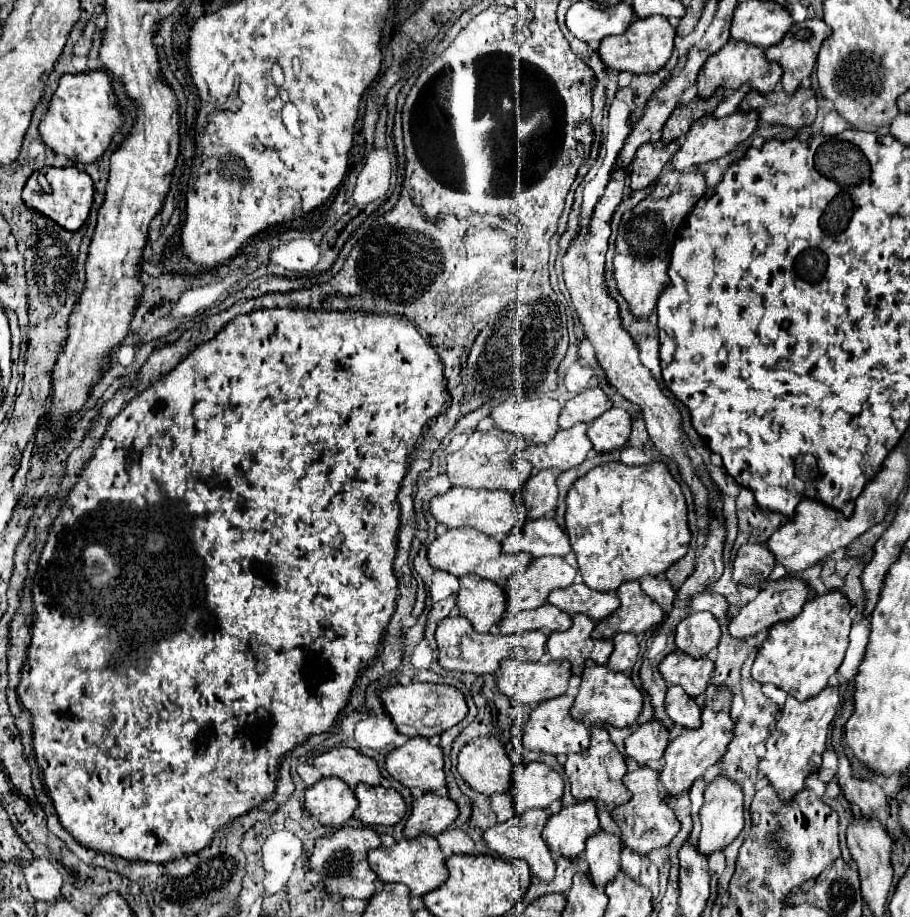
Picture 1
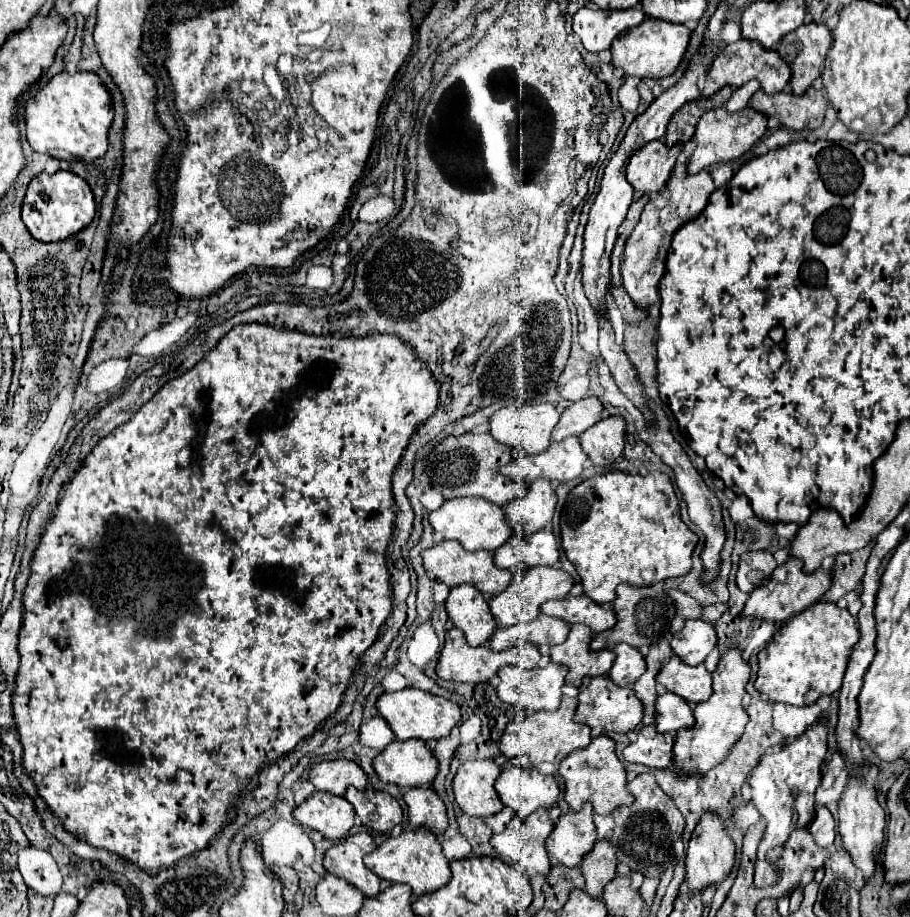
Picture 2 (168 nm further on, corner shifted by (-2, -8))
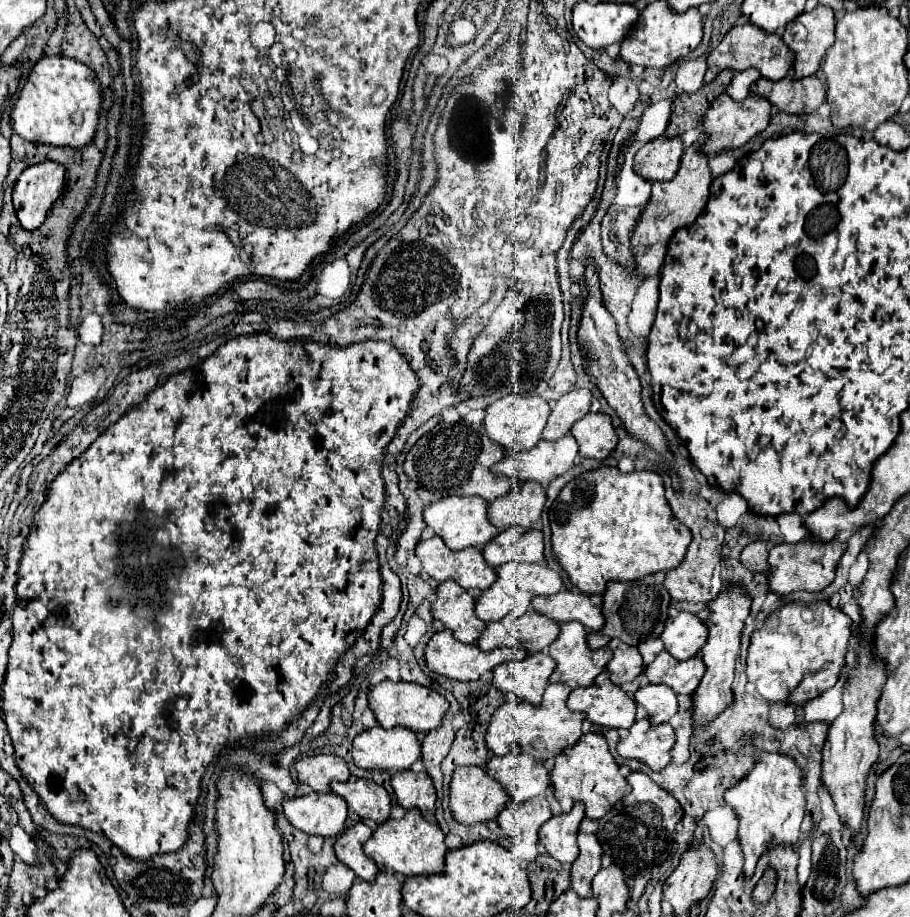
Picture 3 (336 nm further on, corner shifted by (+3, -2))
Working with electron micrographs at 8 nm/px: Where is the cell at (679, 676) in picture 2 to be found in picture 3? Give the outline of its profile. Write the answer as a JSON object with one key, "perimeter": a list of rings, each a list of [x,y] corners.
{"perimeter":[[[662,650],[644,670],[652,684],[666,684],[676,694],[694,694],[702,680],[706,666],[698,656],[690,660],[676,660],[666,650]]]}

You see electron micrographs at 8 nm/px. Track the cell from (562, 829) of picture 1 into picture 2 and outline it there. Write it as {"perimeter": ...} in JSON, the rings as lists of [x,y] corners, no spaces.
{"perimeter":[[[593,806],[559,816],[555,830],[547,838],[547,852],[565,866],[579,866],[583,856],[593,850],[597,828],[593,824]]]}

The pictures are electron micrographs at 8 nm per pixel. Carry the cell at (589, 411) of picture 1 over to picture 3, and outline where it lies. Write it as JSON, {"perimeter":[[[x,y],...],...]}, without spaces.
{"perimeter":[[[576,388],[568,394],[560,396],[548,416],[542,438],[560,440],[562,436],[566,436],[570,432],[572,424],[588,414],[590,398],[592,398],[592,392],[588,388]]]}

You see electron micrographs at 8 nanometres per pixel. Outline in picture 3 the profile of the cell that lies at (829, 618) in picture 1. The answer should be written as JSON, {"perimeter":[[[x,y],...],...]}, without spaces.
{"perimeter":[[[828,602],[810,604],[814,610],[814,620],[804,622],[798,604],[784,604],[782,608],[770,612],[764,626],[750,636],[748,646],[748,680],[768,702],[786,702],[804,706],[826,690],[830,690],[838,678],[848,652],[848,642],[852,636],[852,620]]]}

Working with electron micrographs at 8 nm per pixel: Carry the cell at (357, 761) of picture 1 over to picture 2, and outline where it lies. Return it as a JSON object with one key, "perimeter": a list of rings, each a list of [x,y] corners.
{"perimeter":[[[345,758],[315,764],[309,772],[309,780],[317,790],[325,790],[335,796],[343,796],[349,786],[365,790],[369,782],[363,768],[357,762]]]}

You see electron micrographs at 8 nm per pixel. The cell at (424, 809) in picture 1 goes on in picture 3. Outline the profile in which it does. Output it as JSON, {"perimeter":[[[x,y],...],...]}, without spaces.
{"perimeter":[[[402,770],[396,772],[390,780],[396,800],[400,806],[406,810],[410,808],[420,808],[422,816],[430,822],[434,822],[434,812],[436,812],[436,790],[426,772],[414,774],[412,770]]]}

